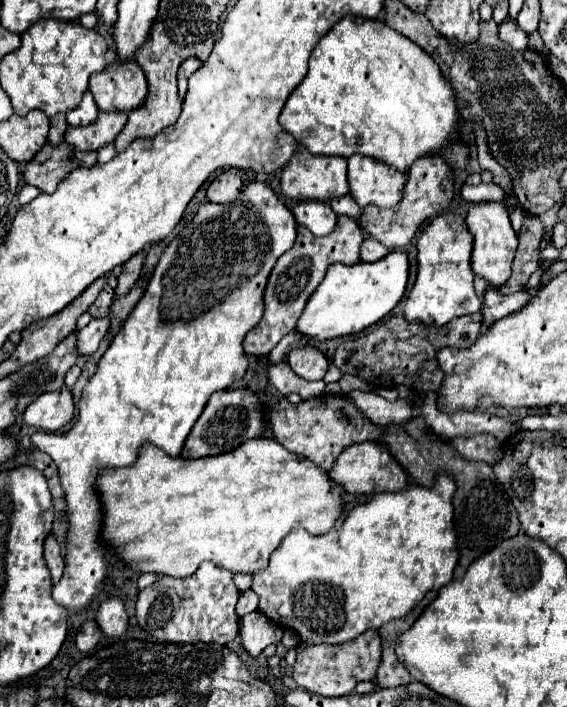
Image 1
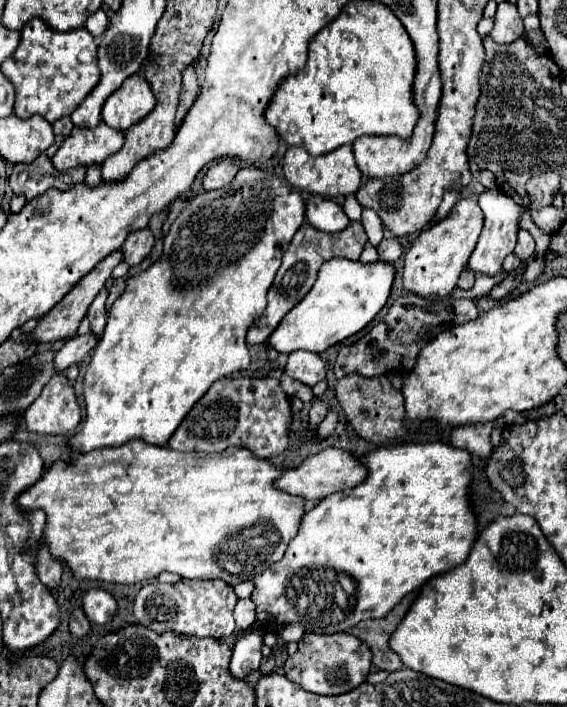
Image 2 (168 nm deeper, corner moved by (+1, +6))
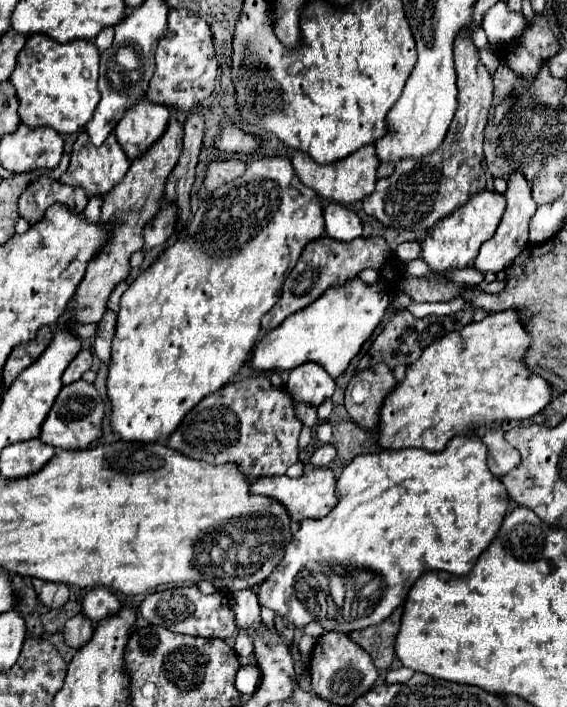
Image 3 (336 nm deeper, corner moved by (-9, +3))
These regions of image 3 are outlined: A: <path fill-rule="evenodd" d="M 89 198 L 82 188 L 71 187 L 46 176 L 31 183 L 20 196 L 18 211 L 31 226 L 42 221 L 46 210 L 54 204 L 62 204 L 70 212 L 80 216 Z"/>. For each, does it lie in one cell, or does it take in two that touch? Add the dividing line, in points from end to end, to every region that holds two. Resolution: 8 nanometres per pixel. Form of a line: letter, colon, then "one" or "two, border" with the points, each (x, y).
A: one

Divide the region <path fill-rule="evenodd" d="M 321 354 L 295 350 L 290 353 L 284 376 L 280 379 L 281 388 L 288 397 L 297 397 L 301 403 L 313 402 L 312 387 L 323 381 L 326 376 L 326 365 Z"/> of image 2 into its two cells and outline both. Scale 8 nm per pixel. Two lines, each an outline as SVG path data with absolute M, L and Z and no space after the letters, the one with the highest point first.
M295 350L290 353L283 372L289 378L302 382L306 386L314 387L317 382L323 381L326 376L326 365L321 354Z
M285 375L280 379L281 388L288 397L297 397L301 403L313 402L313 392L311 386L306 386L302 382L296 381Z

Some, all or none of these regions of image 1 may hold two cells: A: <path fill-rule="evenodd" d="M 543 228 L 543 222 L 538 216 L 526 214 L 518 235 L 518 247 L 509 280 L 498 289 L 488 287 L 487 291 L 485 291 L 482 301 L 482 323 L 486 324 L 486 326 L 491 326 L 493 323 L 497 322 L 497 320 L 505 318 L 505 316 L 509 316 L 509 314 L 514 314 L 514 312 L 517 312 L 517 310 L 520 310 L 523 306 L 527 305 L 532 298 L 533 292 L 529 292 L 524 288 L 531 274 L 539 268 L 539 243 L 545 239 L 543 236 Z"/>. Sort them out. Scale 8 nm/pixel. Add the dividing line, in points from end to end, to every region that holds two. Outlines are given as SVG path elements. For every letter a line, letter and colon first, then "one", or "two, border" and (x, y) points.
A: two, border (498, 288), (505, 294), (523, 289)

